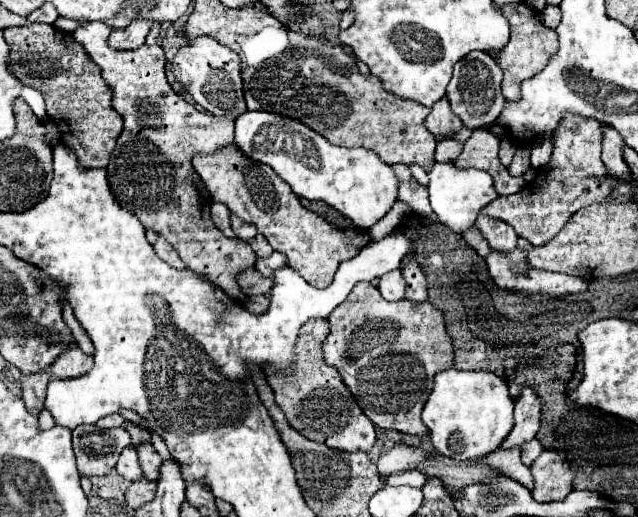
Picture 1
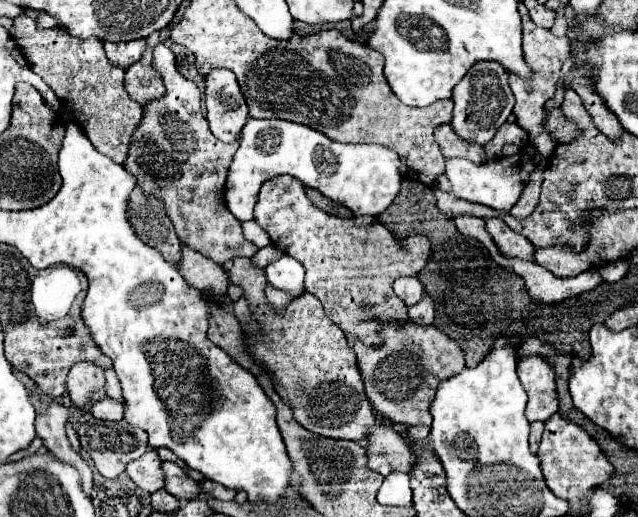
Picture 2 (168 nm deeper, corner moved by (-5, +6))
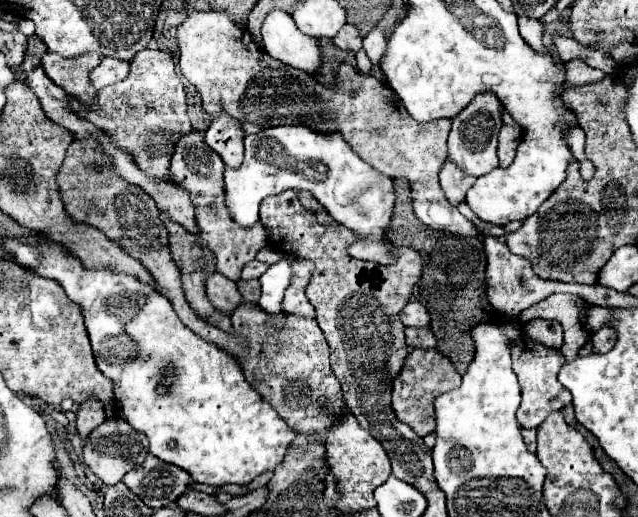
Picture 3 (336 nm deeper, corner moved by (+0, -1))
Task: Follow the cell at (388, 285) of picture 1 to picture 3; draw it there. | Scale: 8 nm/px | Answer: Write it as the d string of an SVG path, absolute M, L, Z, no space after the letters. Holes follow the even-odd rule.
M410 300L406 308L402 308L400 320L404 326L428 326L430 324L430 316L418 300Z

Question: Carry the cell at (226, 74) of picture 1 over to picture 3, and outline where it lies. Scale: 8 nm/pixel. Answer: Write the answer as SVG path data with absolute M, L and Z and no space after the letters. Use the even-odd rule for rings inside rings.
M226 112L214 114L208 130L204 132L204 138L206 138L206 144L216 154L220 154L220 158L224 160L226 166L238 168L238 164L242 164L244 130L236 118L232 118Z

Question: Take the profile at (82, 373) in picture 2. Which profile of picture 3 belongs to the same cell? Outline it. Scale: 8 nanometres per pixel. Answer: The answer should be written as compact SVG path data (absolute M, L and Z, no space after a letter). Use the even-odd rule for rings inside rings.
M90 396L88 400L78 404L76 414L76 430L82 438L86 438L98 424L102 424L106 420L104 416L104 406L96 396Z

